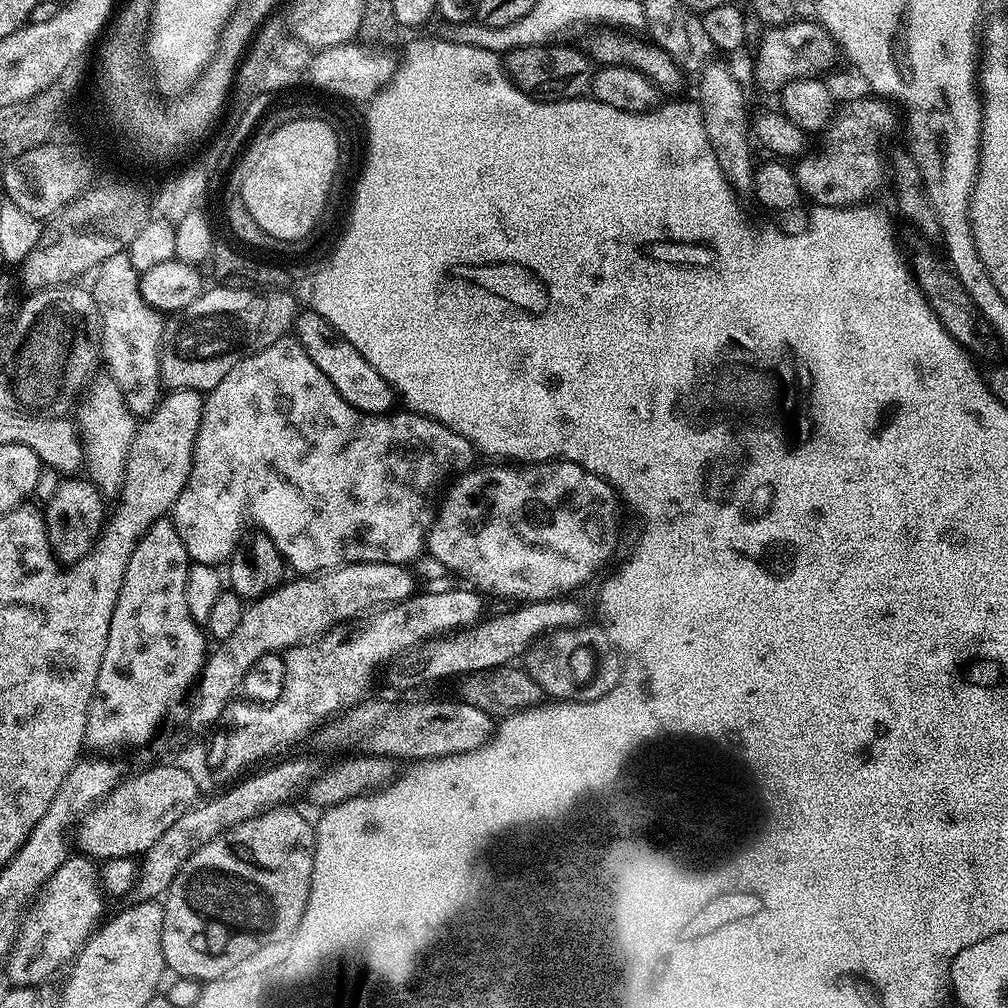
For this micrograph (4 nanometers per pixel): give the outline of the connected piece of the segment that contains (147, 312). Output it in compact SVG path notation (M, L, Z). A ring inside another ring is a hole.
M127 251L114 254L102 262L95 273L96 285L91 285L90 291L94 302L98 306L100 315L100 355L103 367L108 367L111 383L118 386L122 394L125 406L136 418L151 416L161 402L162 377L160 375L160 354L164 343L166 320L155 308L149 307L148 303L140 294L140 273L134 270Z

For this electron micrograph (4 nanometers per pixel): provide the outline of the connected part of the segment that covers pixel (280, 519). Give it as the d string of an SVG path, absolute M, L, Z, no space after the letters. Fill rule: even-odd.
M295 338L274 342L266 346L266 350L238 362L238 366L234 366L234 370L230 370L230 374L226 374L226 378L222 378L222 382L218 382L218 386L214 386L204 399L204 414L194 448L190 478L182 494L178 494L170 513L172 524L178 530L178 538L182 538L182 546L186 546L189 561L193 564L223 565L241 543L240 535L244 532L244 523L252 512L253 522L264 527L261 528L263 535L271 538L276 549L284 555L285 565L291 571L292 568L296 571L293 573L319 574L341 568L343 564L370 562L411 565L411 560L418 559L420 552L422 556L425 551L428 532L436 521L438 505L446 485L460 473L469 471L474 464L472 459L477 459L478 453L466 438L462 438L462 434L436 423L428 416L421 416L419 412L403 411L387 416L371 416L354 410L354 406L350 406L350 402L346 402L342 394L338 394L334 382L330 382L330 378L322 374L318 366L314 366L310 354L306 354L304 347Z

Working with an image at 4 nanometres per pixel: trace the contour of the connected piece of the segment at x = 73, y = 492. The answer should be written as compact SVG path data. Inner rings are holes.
M80 478L61 479L54 496L50 498L48 503L45 503L42 508L44 525L48 531L48 545L52 548L53 556L64 566L75 565L90 552L106 524L106 512L104 516L105 497L100 495L100 492L96 489L95 484L93 484L91 480L87 478L81 478L81 480L76 479Z

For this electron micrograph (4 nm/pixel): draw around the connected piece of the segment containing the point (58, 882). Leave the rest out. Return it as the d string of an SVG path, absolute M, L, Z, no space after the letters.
M70 854L58 866L58 870L44 884L34 903L29 907L20 925L20 932L16 936L14 946L8 955L6 971L16 986L40 986L59 970L71 965L75 961L76 953L84 947L89 936L101 923L104 912L105 893L102 891L102 872L97 861L91 856Z

